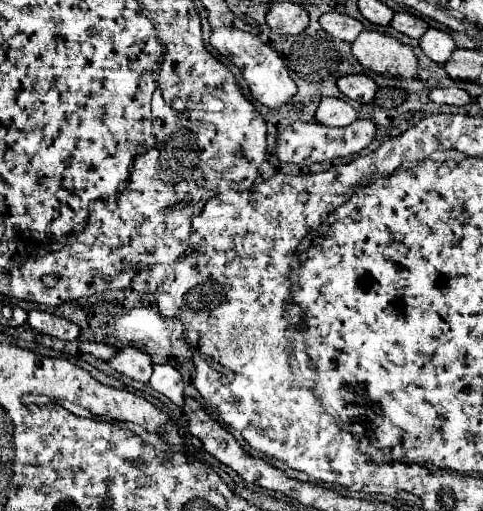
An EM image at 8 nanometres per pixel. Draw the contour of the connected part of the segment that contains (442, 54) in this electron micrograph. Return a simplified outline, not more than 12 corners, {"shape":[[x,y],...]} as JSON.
{"shape":[[431,27],[421,37],[421,49],[443,65],[455,51],[449,33]]}

